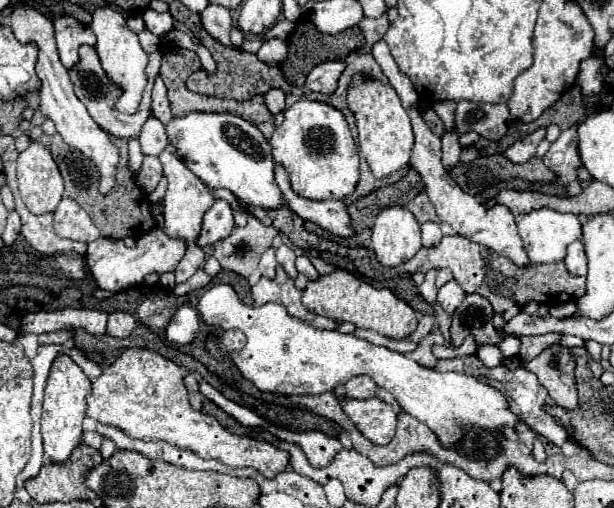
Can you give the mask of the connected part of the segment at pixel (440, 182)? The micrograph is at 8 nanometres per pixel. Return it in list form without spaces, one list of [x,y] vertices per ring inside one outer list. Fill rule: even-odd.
[[[415,107],[409,109],[409,117],[411,117],[413,133],[415,133],[415,147],[413,147],[413,153],[411,153],[409,167],[413,167],[421,175],[421,179],[425,183],[425,193],[429,195],[439,219],[443,223],[449,223],[459,235],[463,235],[463,237],[467,237],[467,239],[471,239],[475,243],[481,243],[481,245],[493,249],[499,255],[505,255],[515,265],[519,265],[519,267],[529,265],[529,259],[527,259],[527,253],[523,251],[523,241],[517,235],[515,217],[511,215],[511,211],[505,205],[489,207],[485,203],[479,203],[475,197],[467,195],[447,175],[447,171],[441,165],[441,139],[427,127],[427,123],[423,121],[421,113]]]

